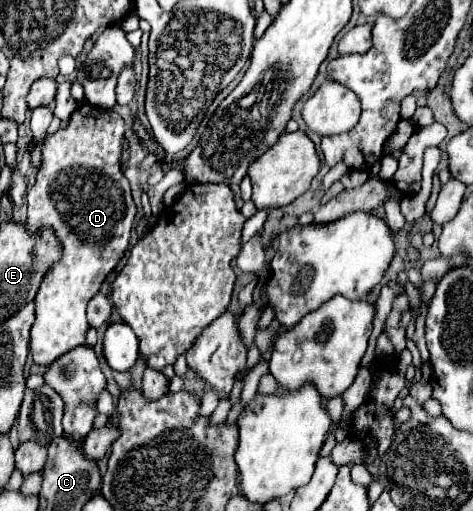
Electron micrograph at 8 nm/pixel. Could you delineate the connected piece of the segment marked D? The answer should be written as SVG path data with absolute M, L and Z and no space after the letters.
M91 105L79 107L65 129L49 135L43 143L43 165L37 171L35 185L27 191L27 227L31 233L39 233L41 229L53 229L59 237L61 259L51 265L45 273L39 291L35 295L35 323L31 327L29 351L35 363L51 365L59 355L69 349L83 345L85 335L89 331L85 309L89 299L101 289L105 277L115 269L121 261L127 245L129 233L135 219L135 203L131 199L131 187L125 175L121 173L121 151L125 139L125 123L123 117L115 111L99 111Z

